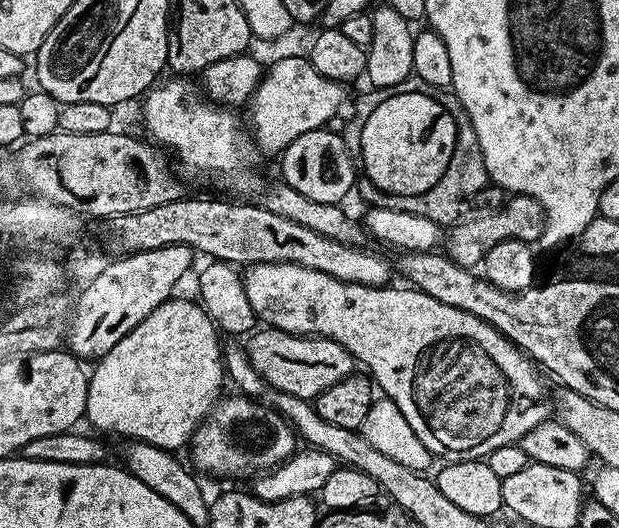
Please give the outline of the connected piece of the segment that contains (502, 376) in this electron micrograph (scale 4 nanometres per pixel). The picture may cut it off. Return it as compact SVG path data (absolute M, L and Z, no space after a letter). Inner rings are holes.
M253 264L242 273L242 281L244 293L248 296L252 310L255 311L256 317L264 325L282 332L288 332L294 336L323 336L327 340L332 340L341 346L345 346L345 350L349 350L349 354L354 356L362 367L364 364L368 368L364 369L373 377L378 391L384 397L391 399L397 408L401 410L401 414L405 416L409 425L412 426L414 434L431 452L432 457L447 456L443 458L450 458L452 461L485 458L490 452L497 450L501 446L519 444L523 436L529 434L529 430L533 430L533 426L545 422L552 415L552 397L550 395L547 397L547 388L539 381L539 376L535 373L537 371L536 365L532 363L522 348L511 343L494 326L486 324L481 318L477 318L465 310L457 310L453 306L445 306L445 302L437 302L437 298L420 292L414 286L402 286L403 288L395 288L396 286L384 286L381 288L361 286L360 284L338 280L321 270L309 270L305 266L297 266L296 264Z

